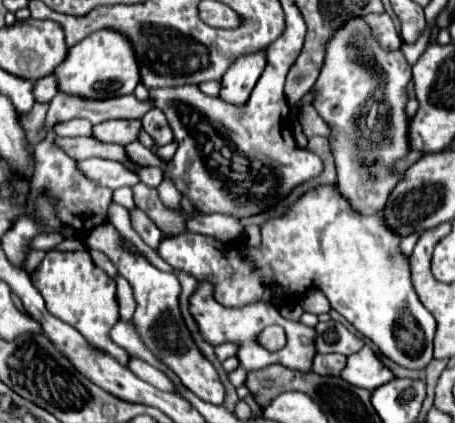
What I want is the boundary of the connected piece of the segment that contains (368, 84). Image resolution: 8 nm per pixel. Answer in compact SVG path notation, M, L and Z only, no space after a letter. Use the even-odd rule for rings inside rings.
M351 18L347 20L335 34L333 38L327 40L325 44L325 60L323 60L323 68L321 74L313 86L315 92L315 100L313 106L319 112L319 116L325 120L325 124L331 130L331 138L329 138L329 146L331 146L331 154L335 158L335 166L337 166L337 186L339 192L355 206L361 208L363 212L375 212L377 208L383 208L389 200L389 194L393 192L393 188L397 186L397 182L401 180L399 174L389 172L389 168L397 162L403 160L409 154L409 116L405 112L405 104L409 100L407 96L407 84L411 80L411 66L407 64L405 56L401 50L385 50L373 36L369 24L363 18ZM365 48L369 50L369 56L373 56L373 64L377 64L377 72L367 70L363 64L357 64L357 56L365 56ZM377 84L381 84L381 88L385 88L385 104L389 104L389 116L387 116L387 128L381 134L379 146L375 148L371 142L367 144L359 132L357 132L357 116L361 116L361 108L363 104L369 100L369 96L373 96L373 88L377 88Z

